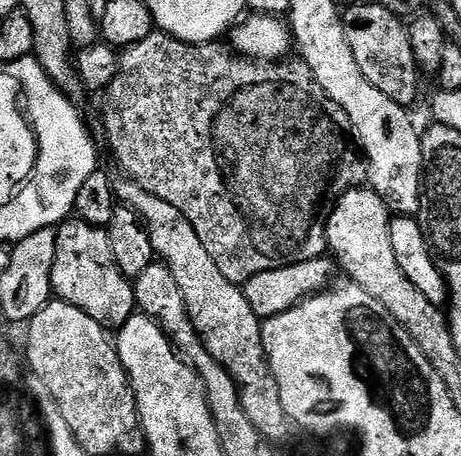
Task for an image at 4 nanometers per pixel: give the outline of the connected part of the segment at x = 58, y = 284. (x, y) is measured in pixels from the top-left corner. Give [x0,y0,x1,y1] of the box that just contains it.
[51,219,137,331]

